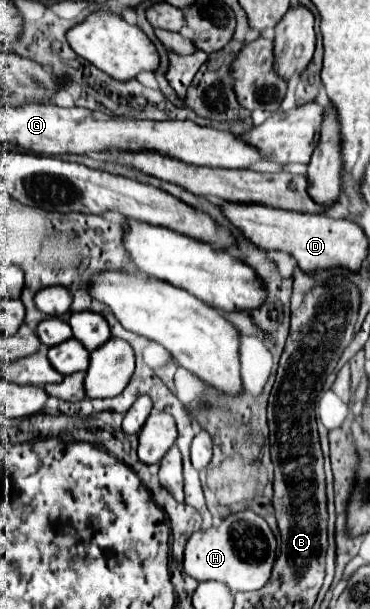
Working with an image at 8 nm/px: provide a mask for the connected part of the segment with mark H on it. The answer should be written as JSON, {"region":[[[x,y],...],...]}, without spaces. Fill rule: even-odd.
{"region":[[[247,509],[231,513],[219,527],[195,531],[185,545],[183,569],[197,581],[221,581],[231,589],[231,593],[257,591],[271,577],[275,553],[275,535],[271,533],[269,525],[263,517]]]}

